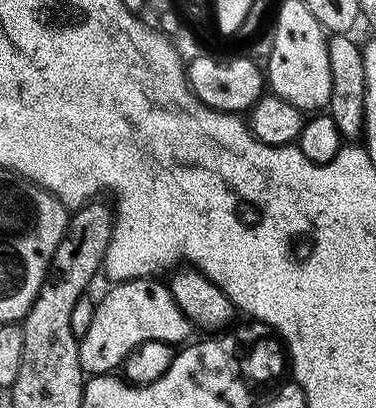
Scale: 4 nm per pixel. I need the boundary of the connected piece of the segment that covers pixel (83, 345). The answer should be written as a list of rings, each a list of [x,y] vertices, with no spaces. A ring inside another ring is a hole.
[[[124,280],[111,286],[103,297],[98,297],[93,310],[93,322],[89,322],[89,330],[78,337],[79,361],[88,377],[105,376],[114,373],[137,346],[154,340],[179,346],[188,339],[186,336],[190,332],[193,332],[191,321],[178,308],[163,280]]]

